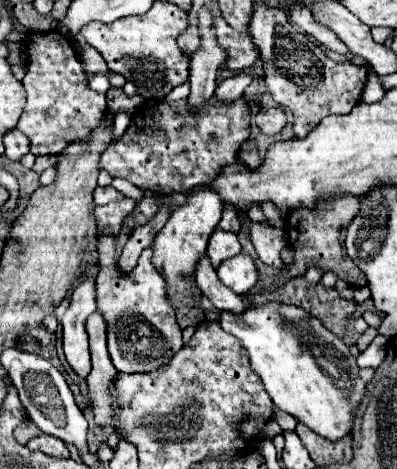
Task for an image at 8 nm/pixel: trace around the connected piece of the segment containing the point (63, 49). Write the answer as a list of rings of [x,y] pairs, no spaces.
[[[56,32],[32,34],[30,40],[26,42],[26,54],[28,54],[28,66],[26,66],[26,76],[22,80],[24,90],[26,90],[26,106],[24,106],[24,112],[22,112],[16,128],[28,136],[30,152],[34,156],[60,154],[68,144],[72,144],[76,140],[86,140],[90,136],[90,132],[100,126],[100,122],[108,110],[106,94],[98,94],[88,88],[88,82],[86,82],[82,64],[76,58],[74,46],[62,34],[56,34]]]

